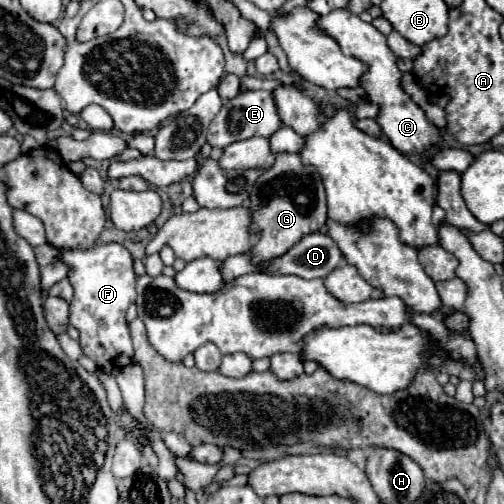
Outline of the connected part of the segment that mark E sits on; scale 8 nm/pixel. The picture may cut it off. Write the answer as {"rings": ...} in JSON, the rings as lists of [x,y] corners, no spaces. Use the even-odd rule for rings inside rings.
{"rings":[[[246,90],[242,94],[238,94],[236,98],[228,100],[222,110],[218,112],[218,116],[212,120],[210,130],[208,130],[208,144],[210,146],[218,146],[218,148],[226,148],[234,142],[252,138],[252,136],[272,136],[276,130],[280,130],[284,124],[278,116],[278,108],[276,108],[276,100],[272,96],[270,90]]]}

